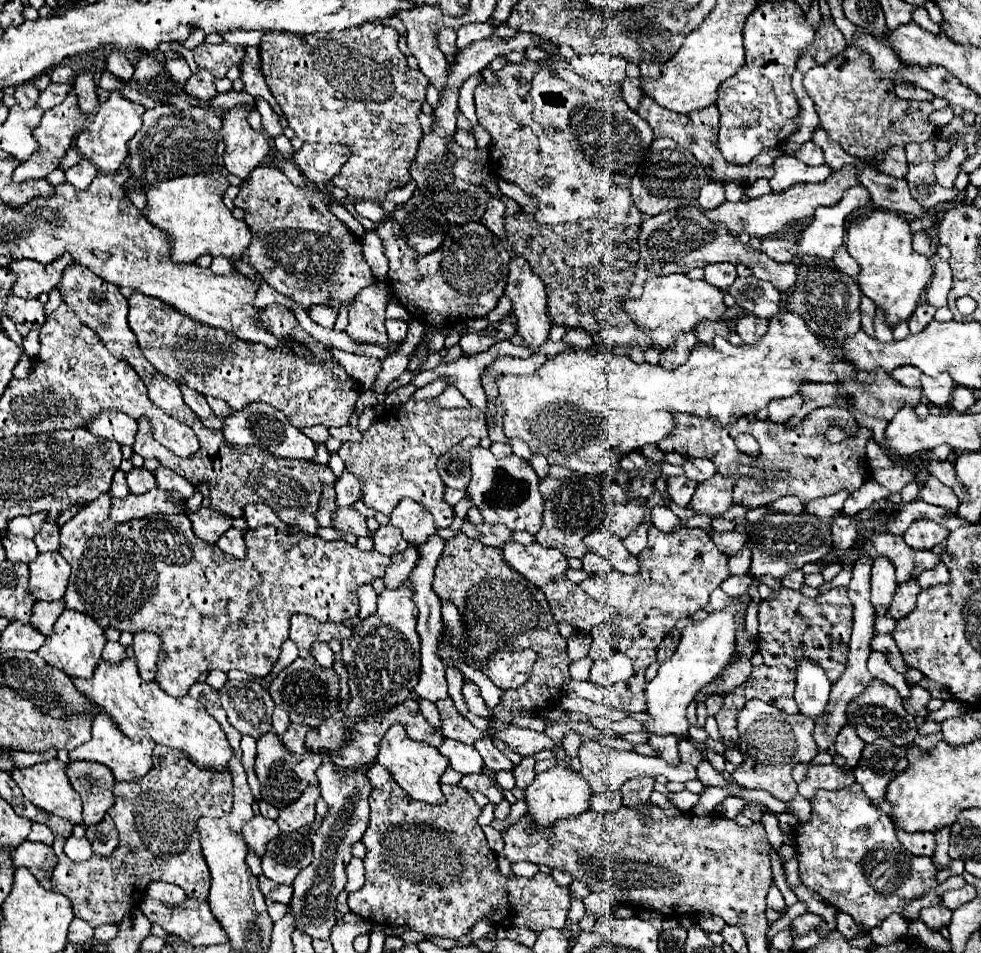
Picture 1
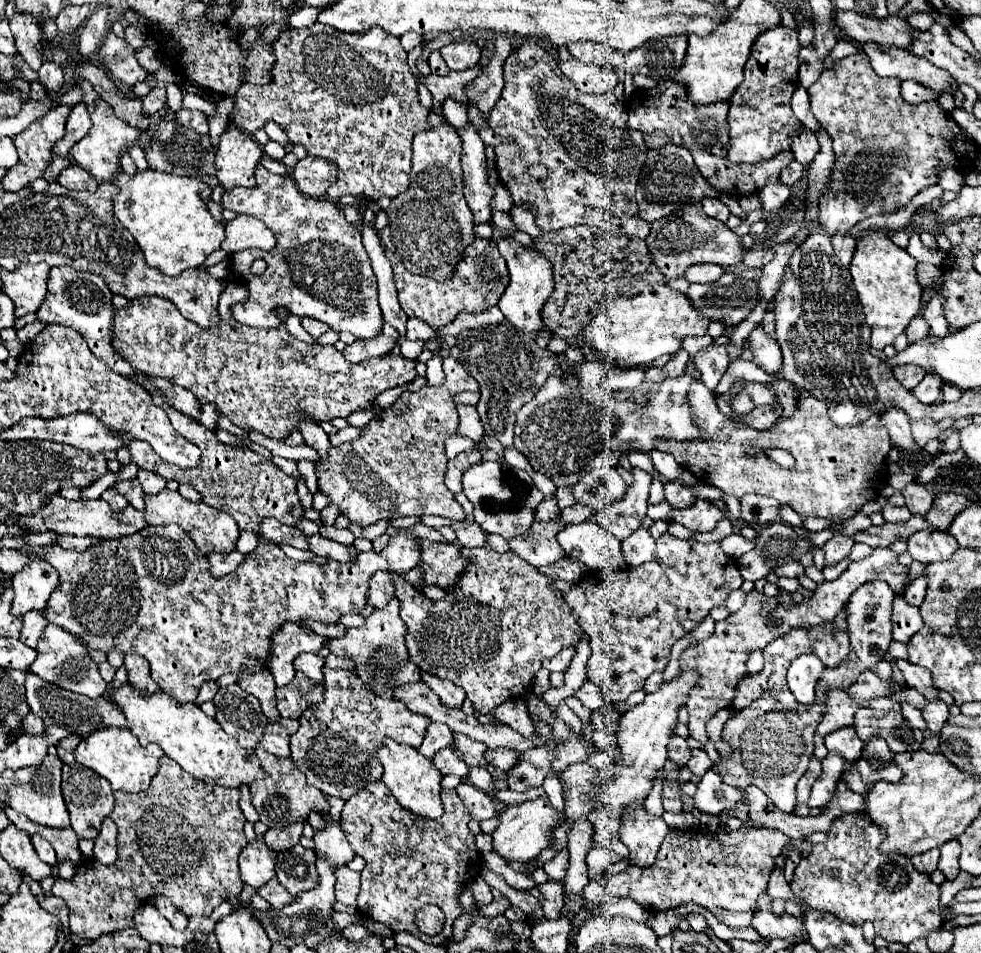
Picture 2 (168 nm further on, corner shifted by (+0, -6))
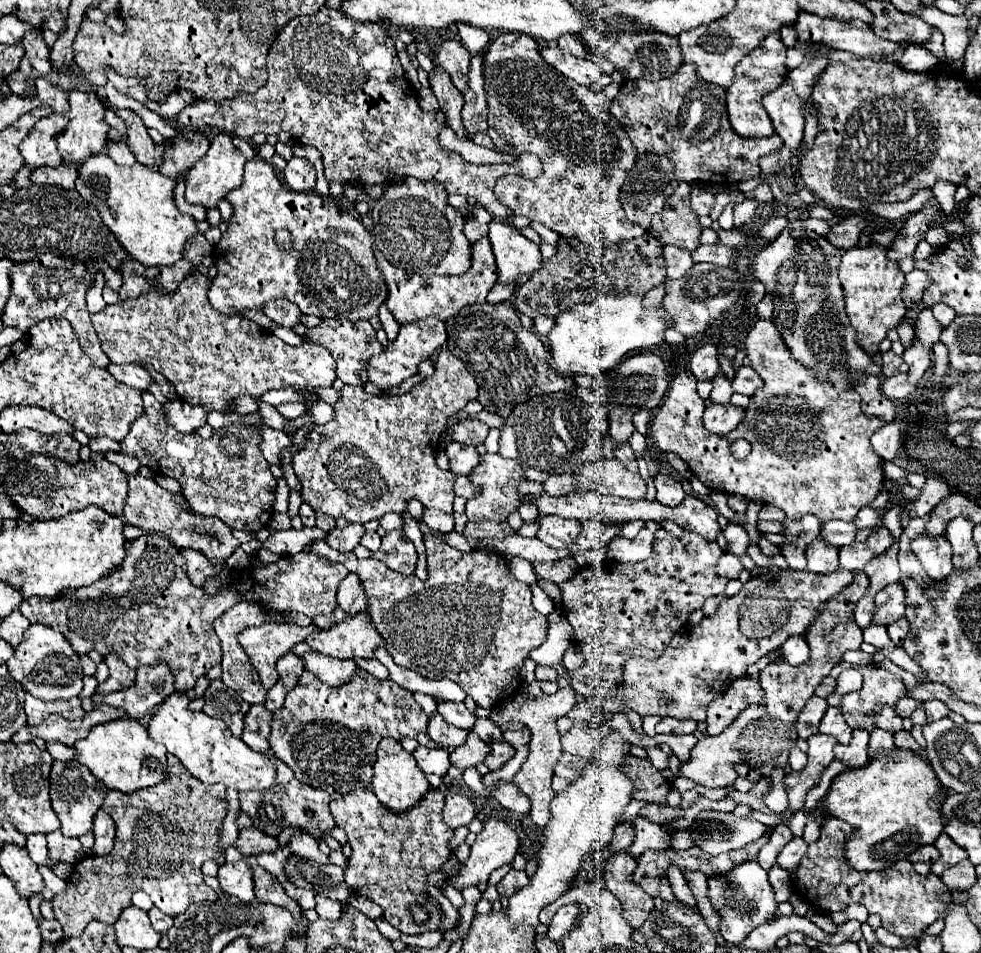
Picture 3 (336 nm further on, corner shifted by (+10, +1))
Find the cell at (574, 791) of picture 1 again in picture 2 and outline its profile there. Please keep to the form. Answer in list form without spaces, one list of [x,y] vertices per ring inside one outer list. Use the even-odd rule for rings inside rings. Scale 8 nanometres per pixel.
[[[546,796],[520,806],[510,806],[498,816],[498,828],[492,832],[492,850],[506,862],[530,862],[548,846],[548,832],[556,822],[558,812],[550,806]]]

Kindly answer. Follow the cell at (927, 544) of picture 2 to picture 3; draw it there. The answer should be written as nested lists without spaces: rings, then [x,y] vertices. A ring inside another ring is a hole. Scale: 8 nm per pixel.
[[[922,533],[920,537],[910,541],[910,549],[918,557],[918,561],[924,565],[932,581],[942,581],[954,571],[950,541],[946,541],[944,535],[932,537],[928,533]]]

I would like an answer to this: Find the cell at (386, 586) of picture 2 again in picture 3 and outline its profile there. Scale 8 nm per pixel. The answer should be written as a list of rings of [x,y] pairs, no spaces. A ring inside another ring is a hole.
[[[348,573],[344,581],[338,587],[338,605],[346,611],[346,615],[354,615],[368,605],[368,597],[364,593],[362,581],[356,577],[356,573]]]

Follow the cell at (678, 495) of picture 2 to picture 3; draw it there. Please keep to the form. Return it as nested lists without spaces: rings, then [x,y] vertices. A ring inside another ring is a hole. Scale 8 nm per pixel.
[[[658,473],[654,477],[654,485],[656,485],[656,499],[662,503],[662,505],[680,505],[682,499],[686,497],[686,493],[682,491],[682,485],[672,477],[672,475],[664,475],[664,473]]]

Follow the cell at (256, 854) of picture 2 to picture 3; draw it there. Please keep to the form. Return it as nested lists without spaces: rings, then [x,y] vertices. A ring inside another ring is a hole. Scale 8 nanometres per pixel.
[[[246,859],[236,863],[224,863],[218,869],[218,881],[228,895],[236,895],[242,901],[254,899],[254,875]]]

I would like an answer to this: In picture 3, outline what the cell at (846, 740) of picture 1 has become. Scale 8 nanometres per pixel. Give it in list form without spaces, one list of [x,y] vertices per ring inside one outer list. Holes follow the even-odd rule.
[[[828,707],[826,715],[822,717],[822,723],[820,723],[820,733],[832,735],[842,745],[848,745],[850,737],[852,737],[852,729],[846,723],[846,719],[842,717],[842,711],[838,707]]]

